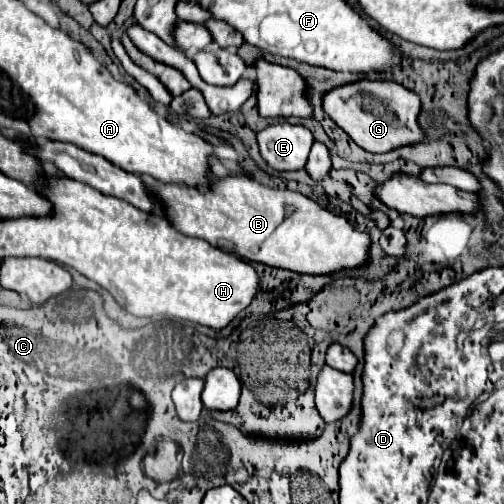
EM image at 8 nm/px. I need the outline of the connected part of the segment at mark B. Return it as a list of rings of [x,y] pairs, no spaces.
[[[230,174],[220,180],[214,180],[206,190],[198,186],[184,186],[184,184],[166,184],[160,180],[154,180],[150,176],[142,176],[144,184],[148,188],[156,186],[156,192],[160,192],[160,202],[168,206],[168,222],[180,230],[182,234],[194,236],[194,238],[204,238],[212,246],[236,254],[242,260],[248,262],[262,262],[268,266],[278,266],[278,268],[288,268],[292,272],[300,274],[330,274],[340,268],[356,268],[366,262],[370,238],[356,230],[348,218],[332,214],[324,208],[320,208],[316,202],[306,198],[300,192],[292,190],[278,190],[278,188],[268,188],[258,184],[256,180],[242,176],[242,174]]]

